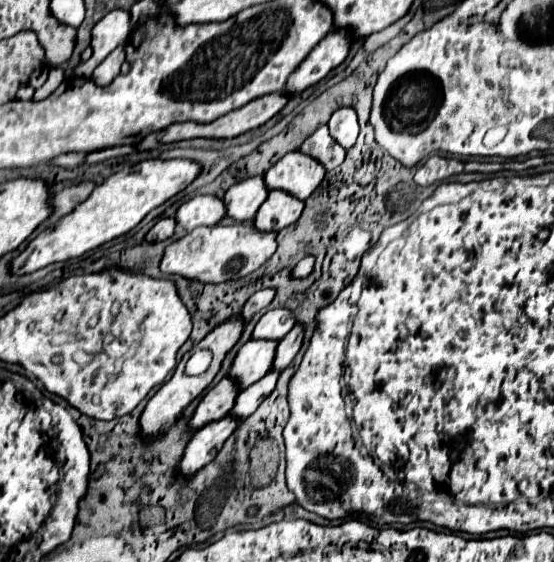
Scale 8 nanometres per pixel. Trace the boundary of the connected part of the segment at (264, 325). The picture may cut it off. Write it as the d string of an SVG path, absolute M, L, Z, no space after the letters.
M276 308L268 310L256 324L252 338L262 338L262 340L282 340L292 326L296 324L294 314L288 308Z

